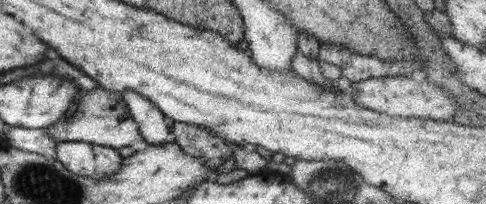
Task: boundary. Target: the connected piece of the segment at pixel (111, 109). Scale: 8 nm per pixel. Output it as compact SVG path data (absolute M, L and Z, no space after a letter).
M99 85L90 91L81 91L80 103L73 117L58 119L53 125L48 125L45 131L56 142L88 142L116 150L132 144L141 147L143 140L122 95L112 90L107 91Z

